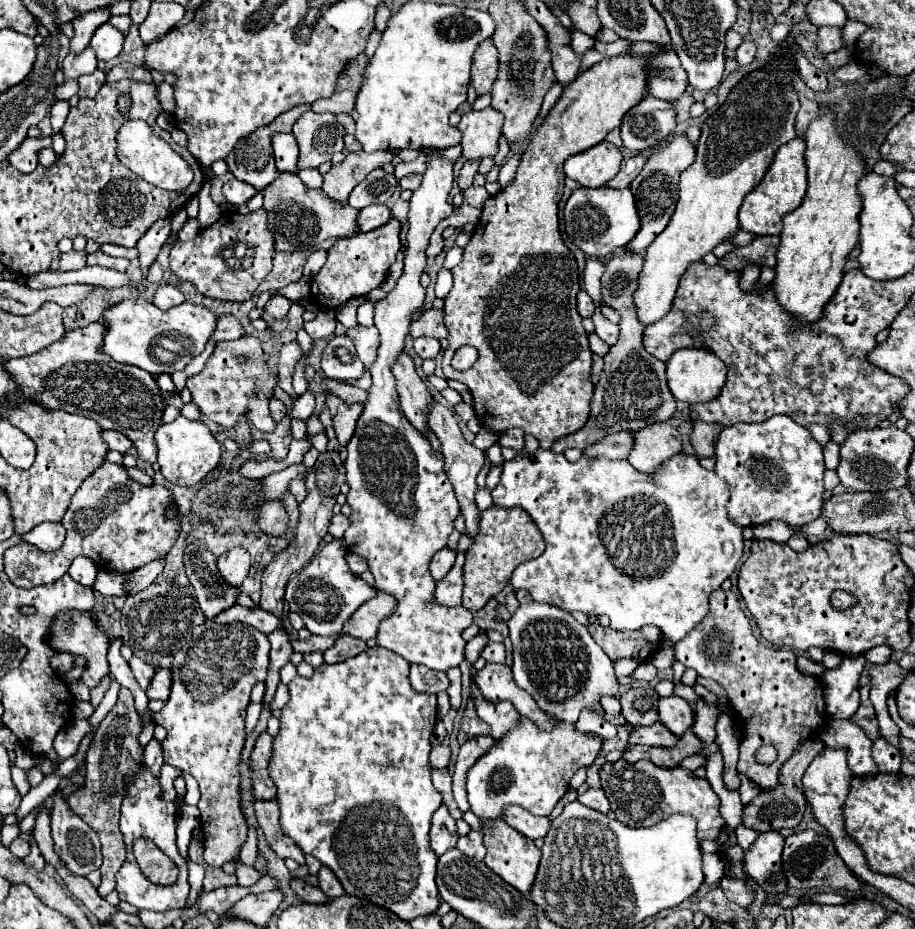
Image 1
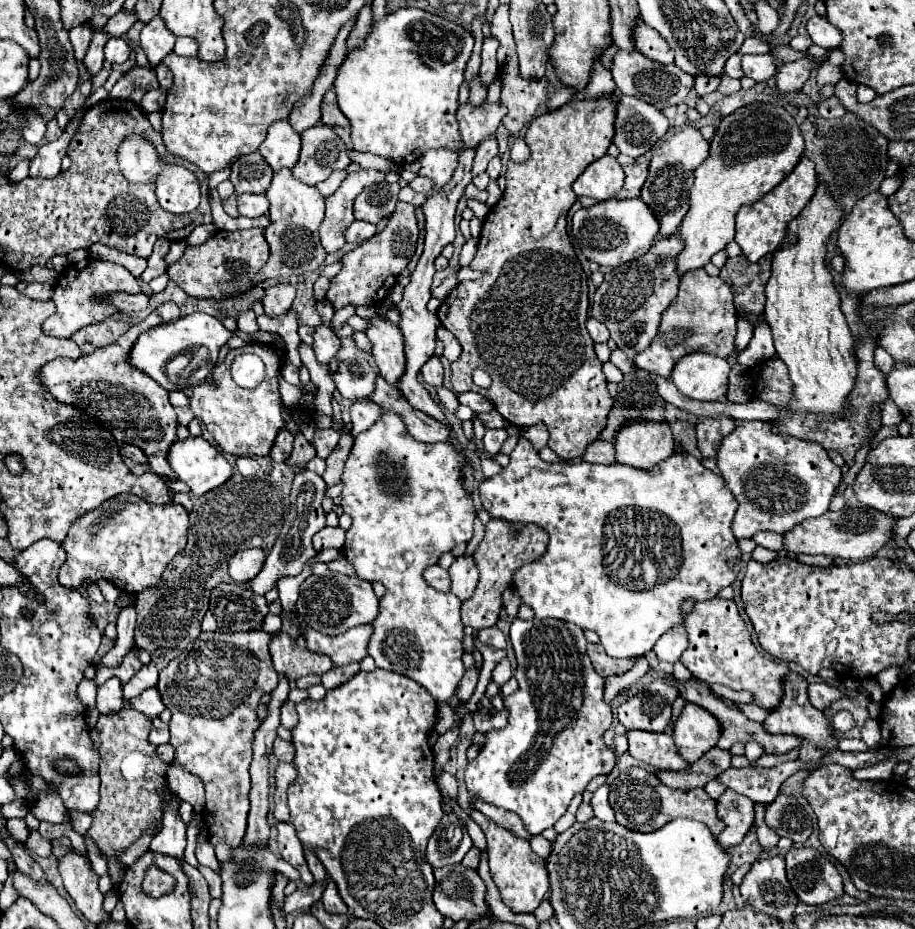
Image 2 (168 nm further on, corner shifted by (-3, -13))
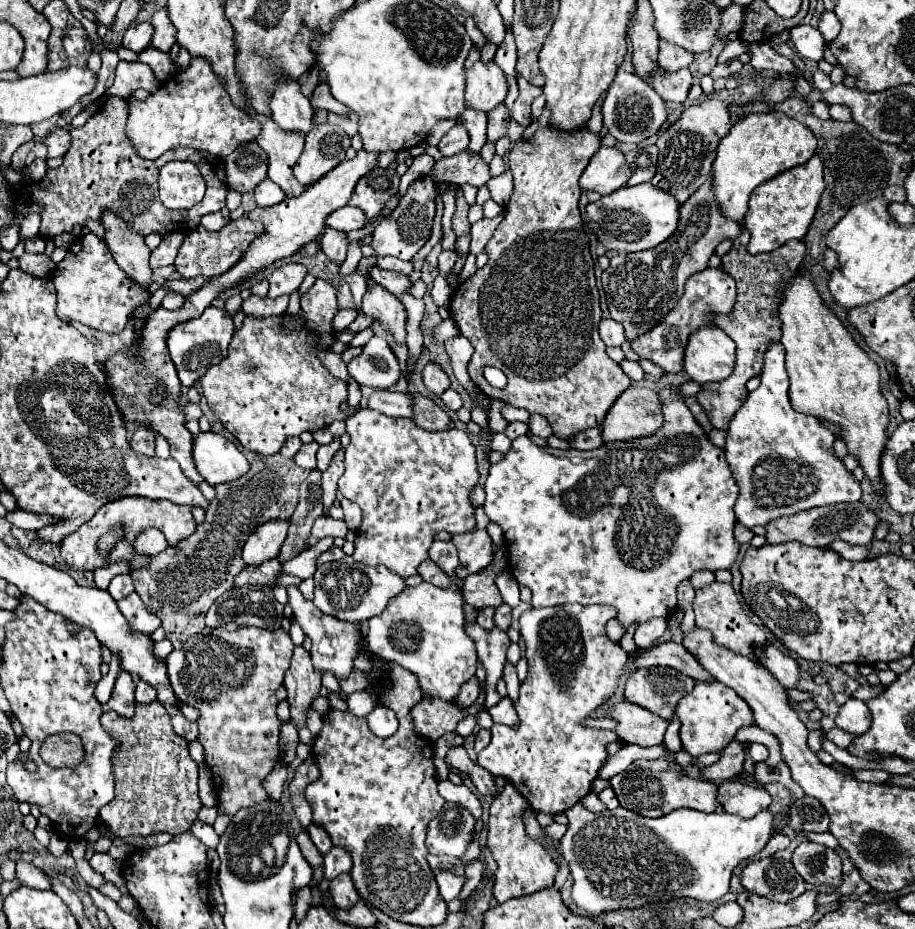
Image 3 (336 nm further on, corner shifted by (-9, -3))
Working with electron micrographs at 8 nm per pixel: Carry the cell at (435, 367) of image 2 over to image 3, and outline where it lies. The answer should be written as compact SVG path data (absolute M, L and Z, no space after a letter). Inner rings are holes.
M426 364L424 372L422 372L422 380L424 380L424 386L426 386L430 392L438 394L438 396L440 396L444 390L450 388L448 376L446 376L444 370L442 370L440 366L436 366L436 364Z

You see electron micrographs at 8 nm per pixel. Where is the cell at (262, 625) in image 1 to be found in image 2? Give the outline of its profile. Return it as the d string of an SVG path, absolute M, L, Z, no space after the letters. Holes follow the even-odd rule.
M286 632L270 634L270 656L278 674L284 674L288 680L296 680L308 674L324 674L332 668L332 660L324 654L298 648L296 640Z

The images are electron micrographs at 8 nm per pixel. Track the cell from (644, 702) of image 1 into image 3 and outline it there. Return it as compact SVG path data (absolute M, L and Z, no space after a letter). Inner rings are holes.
M668 666L638 668L628 676L624 696L642 708L656 712L664 720L670 720L678 700L690 694L694 684L694 678Z

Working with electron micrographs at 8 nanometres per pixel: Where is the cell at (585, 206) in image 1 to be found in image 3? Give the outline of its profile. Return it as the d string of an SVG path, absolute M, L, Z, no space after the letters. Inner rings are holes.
M650 182L640 186L624 186L598 202L586 206L588 228L608 248L618 252L640 252L662 244L676 228L680 220L680 204L666 190L654 188Z

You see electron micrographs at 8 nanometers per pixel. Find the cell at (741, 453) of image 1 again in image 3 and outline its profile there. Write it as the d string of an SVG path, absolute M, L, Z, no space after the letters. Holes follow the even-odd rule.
M770 342L766 348L760 380L760 386L748 394L746 404L732 418L724 448L732 476L740 488L734 504L736 520L752 528L818 506L858 502L862 496L860 484L832 452L836 436L816 418L796 412L790 404L784 346L780 342Z

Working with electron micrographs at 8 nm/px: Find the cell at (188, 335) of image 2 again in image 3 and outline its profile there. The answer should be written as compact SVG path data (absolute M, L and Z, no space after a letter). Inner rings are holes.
M208 306L200 318L188 320L184 324L178 324L178 328L172 328L172 334L168 334L168 350L178 370L182 386L190 388L196 380L200 380L206 374L210 366L222 362L228 356L228 344L232 336L234 336L232 316L216 306Z

